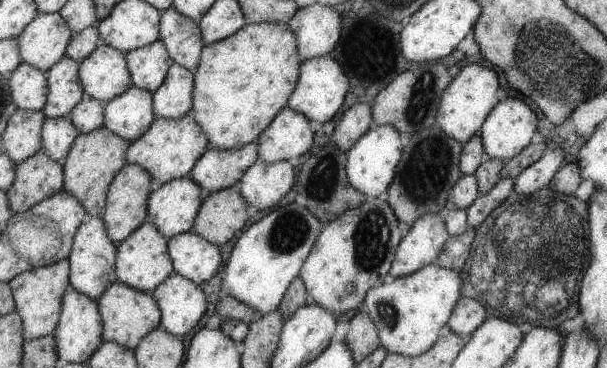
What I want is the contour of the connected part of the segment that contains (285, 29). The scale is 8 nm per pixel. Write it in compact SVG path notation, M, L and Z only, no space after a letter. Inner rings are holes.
M288 23L248 24L235 36L218 43L207 44L197 69L196 89L193 93L193 117L205 131L211 147L225 151L242 149L257 142L259 137L273 124L277 115L289 104L293 91L300 81L302 65L297 49L297 35Z

